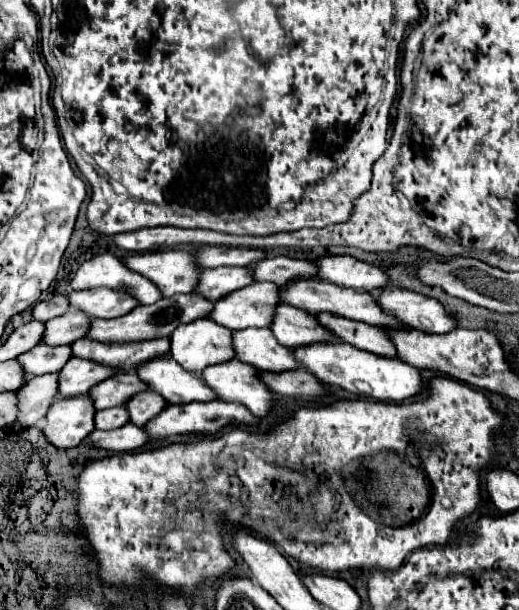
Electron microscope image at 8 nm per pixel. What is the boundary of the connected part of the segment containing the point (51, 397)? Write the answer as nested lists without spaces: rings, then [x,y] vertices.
[[[58,373],[30,377],[16,393],[20,401],[20,415],[16,423],[20,427],[32,427],[38,419],[46,417],[50,405],[58,397]]]

